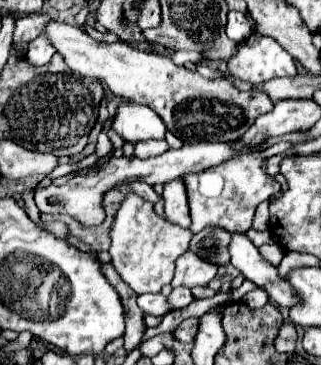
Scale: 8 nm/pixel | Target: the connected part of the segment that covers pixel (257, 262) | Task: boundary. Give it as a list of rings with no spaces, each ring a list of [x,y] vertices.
[[[233,233],[229,253],[231,253],[231,263],[249,281],[253,281],[257,287],[265,289],[273,303],[277,303],[279,307],[285,307],[285,309],[291,309],[293,305],[301,303],[301,297],[293,291],[289,281],[279,275],[275,265],[271,265],[267,259],[261,257],[257,247],[243,233]]]

